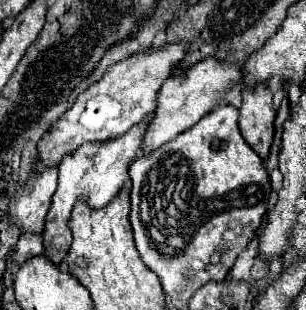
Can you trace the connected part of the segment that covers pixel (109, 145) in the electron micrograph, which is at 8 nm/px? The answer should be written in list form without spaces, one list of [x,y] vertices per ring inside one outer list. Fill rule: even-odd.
[[[150,120],[142,122],[140,126],[130,128],[126,136],[120,136],[118,140],[106,140],[106,144],[86,144],[86,148],[78,148],[74,156],[64,156],[60,162],[60,176],[58,176],[58,190],[52,198],[52,208],[46,218],[44,226],[44,254],[54,262],[60,264],[64,256],[70,250],[70,226],[68,218],[78,198],[84,198],[92,208],[106,206],[122,188],[124,180],[128,178],[128,166],[138,158],[138,148],[142,144],[142,132],[146,132],[146,124]]]

